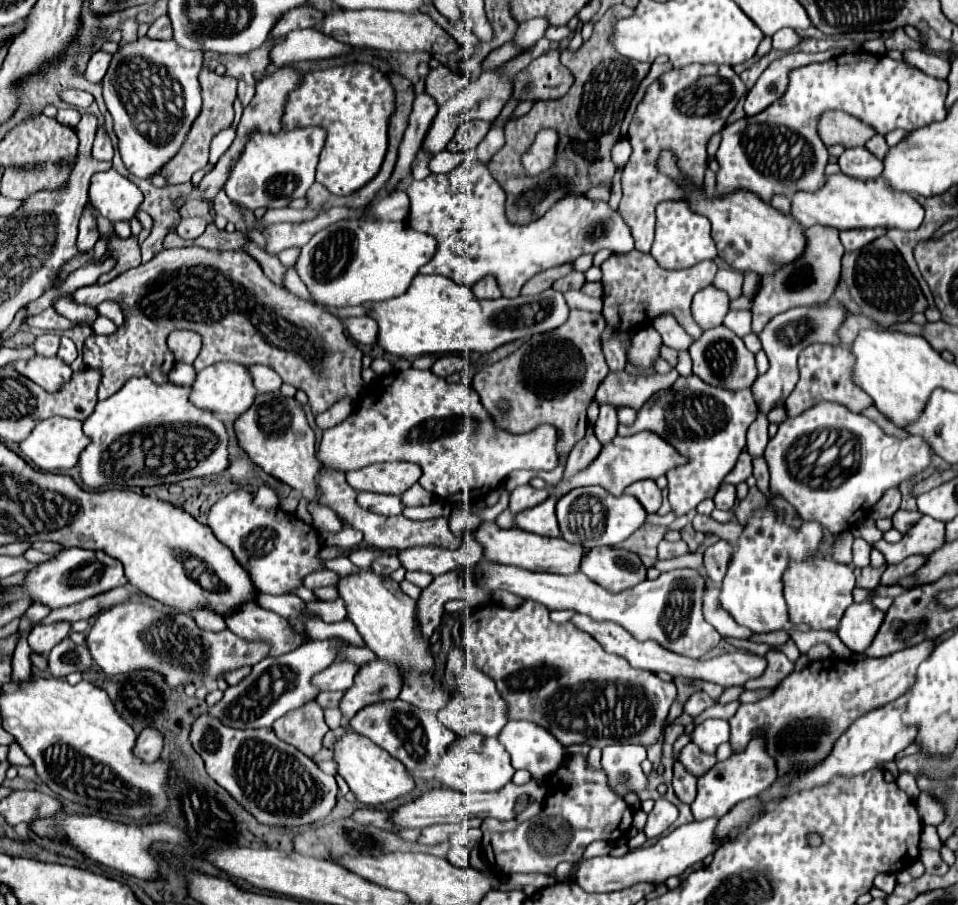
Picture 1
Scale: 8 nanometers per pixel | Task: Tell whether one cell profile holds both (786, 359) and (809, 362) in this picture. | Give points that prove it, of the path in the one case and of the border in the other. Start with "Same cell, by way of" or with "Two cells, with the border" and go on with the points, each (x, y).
Two cells, with the border (785, 405), (786, 398), (790, 396), (799, 380), (797, 363), (802, 350), (815, 343), (841, 345)

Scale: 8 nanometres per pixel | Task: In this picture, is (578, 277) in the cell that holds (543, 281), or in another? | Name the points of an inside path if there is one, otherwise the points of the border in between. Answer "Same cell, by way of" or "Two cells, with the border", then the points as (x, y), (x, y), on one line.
Two cells, with the border (551, 289), (556, 280), (559, 280), (560, 278), (563, 278), (564, 276), (567, 276), (568, 274), (571, 274), (575, 271)

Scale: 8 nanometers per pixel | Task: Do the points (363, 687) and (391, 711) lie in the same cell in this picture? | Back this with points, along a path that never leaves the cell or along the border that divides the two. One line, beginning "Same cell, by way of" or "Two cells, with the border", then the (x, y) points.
Two cells, with the border (345, 723), (350, 718), (353, 718), (361, 709), (365, 709), (366, 706), (377, 705), (377, 703), (383, 701), (395, 701), (399, 697)

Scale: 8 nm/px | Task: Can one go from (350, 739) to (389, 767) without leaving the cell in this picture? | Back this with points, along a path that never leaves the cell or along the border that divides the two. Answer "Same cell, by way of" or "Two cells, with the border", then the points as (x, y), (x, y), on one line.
Same cell, by way of (386, 767)

